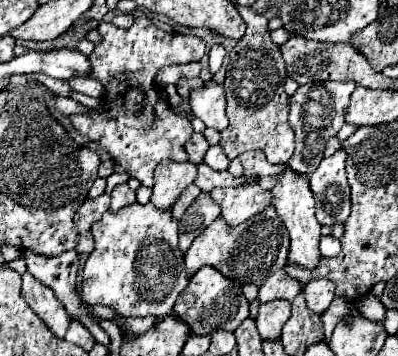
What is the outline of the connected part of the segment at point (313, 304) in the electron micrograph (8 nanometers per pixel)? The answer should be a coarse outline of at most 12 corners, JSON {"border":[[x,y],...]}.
{"border":[[315,279],[303,287],[309,311],[321,315],[335,297],[335,283]]}

